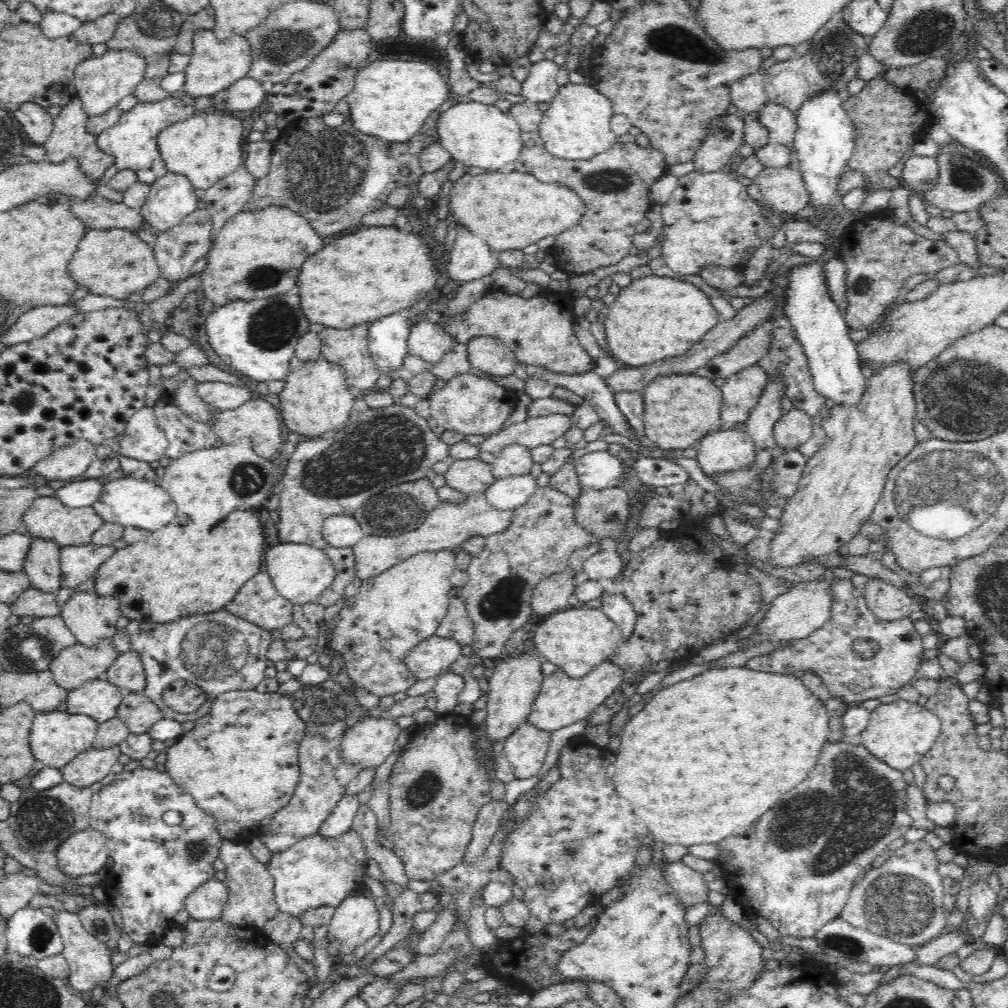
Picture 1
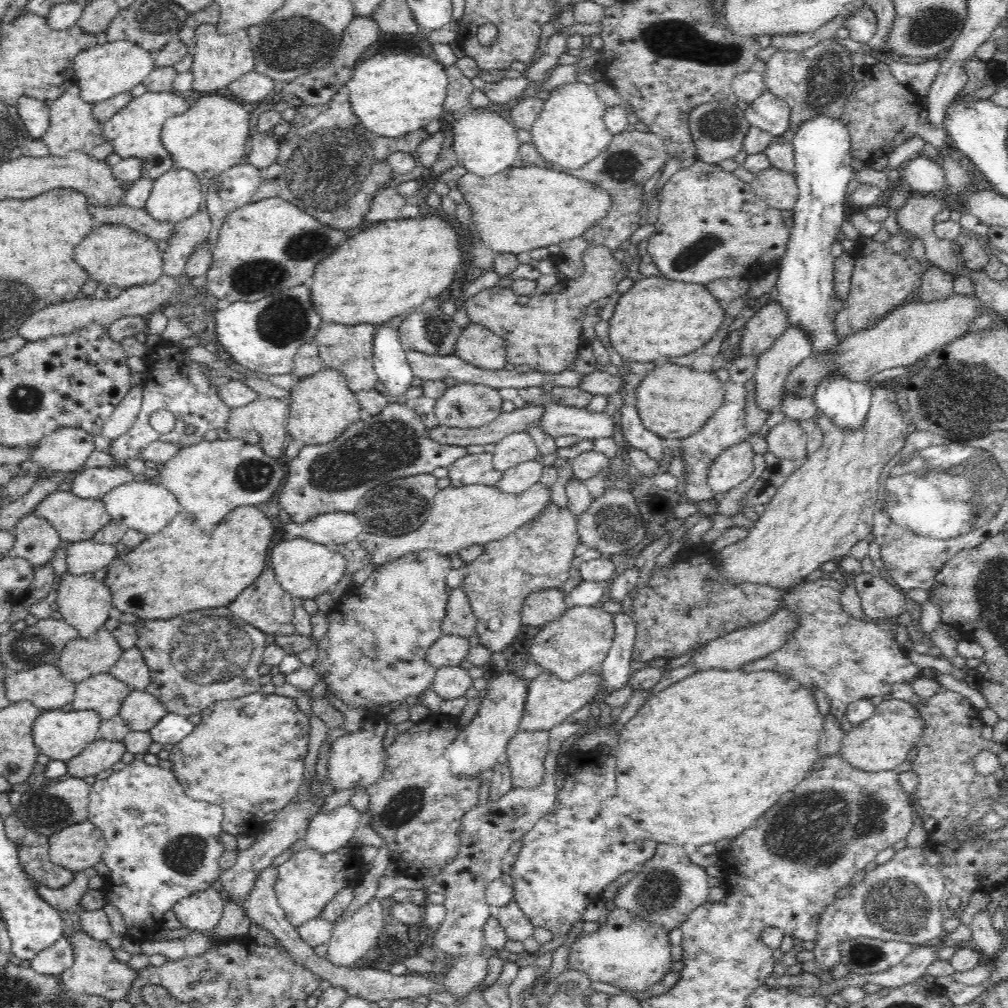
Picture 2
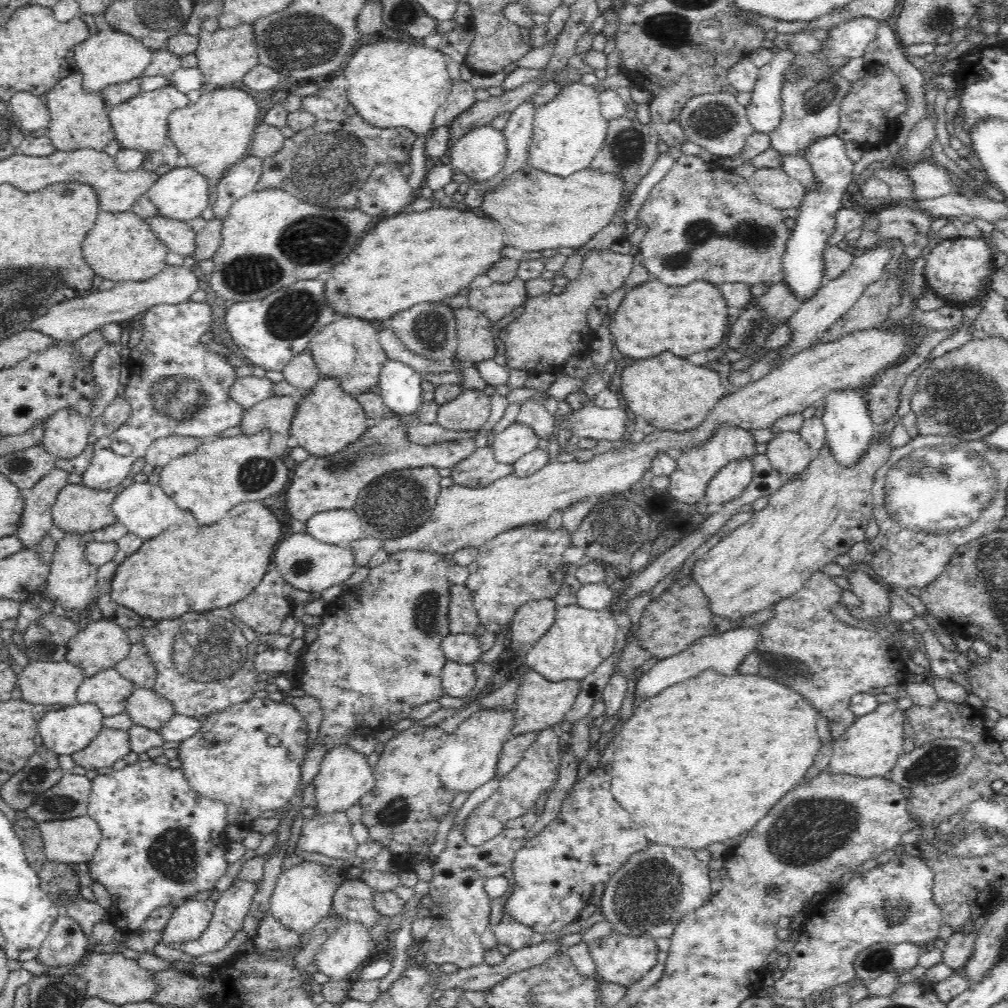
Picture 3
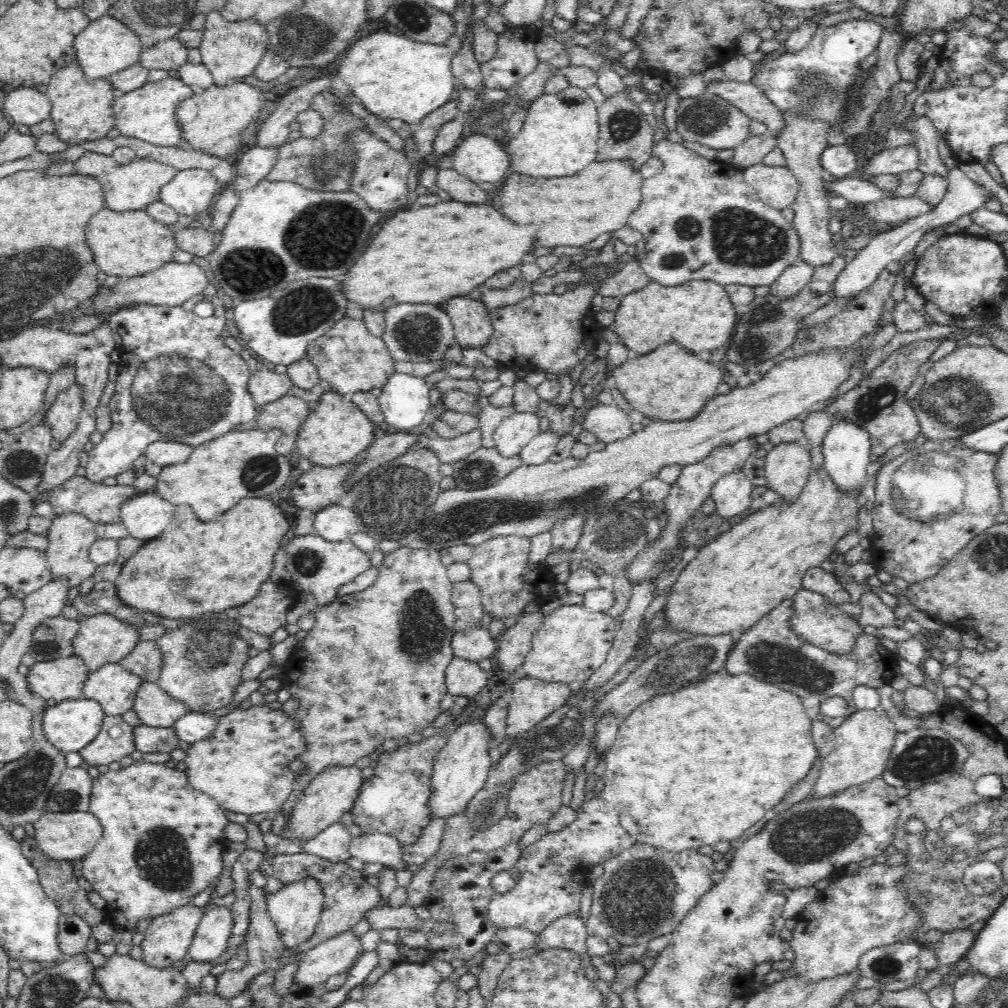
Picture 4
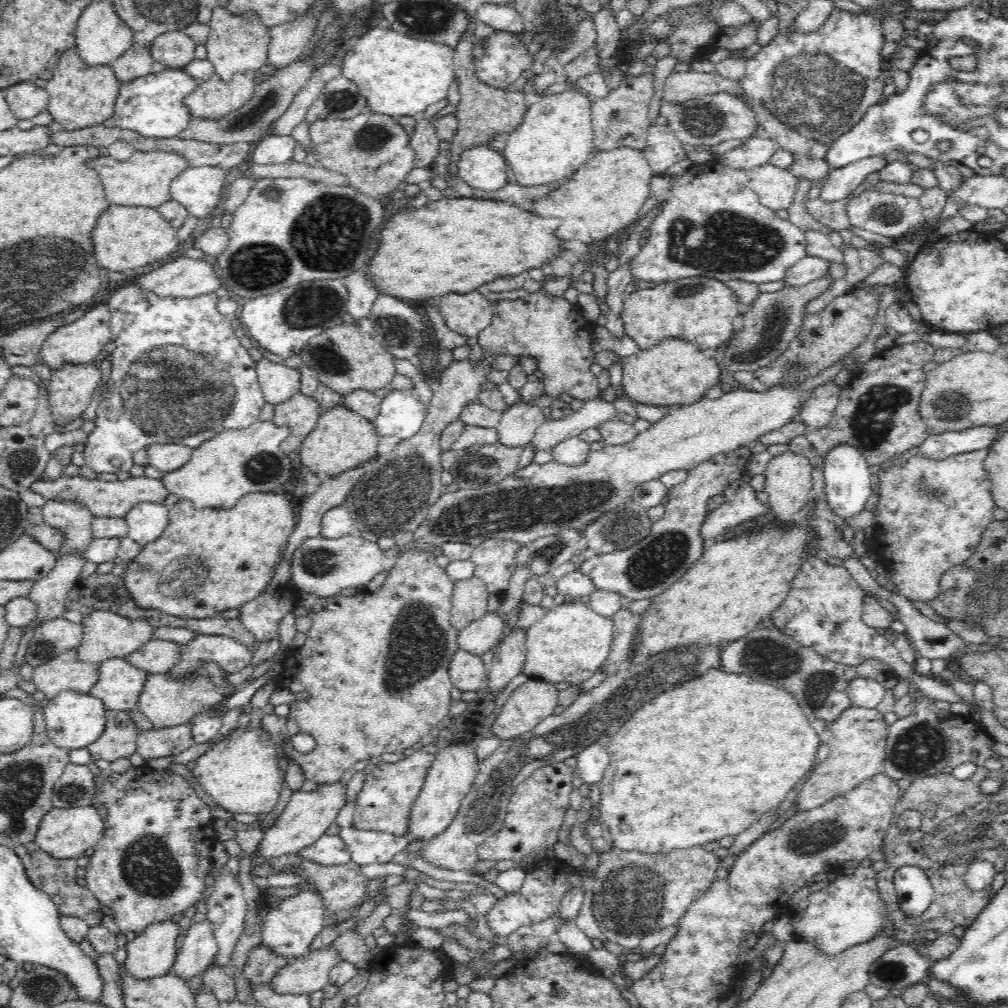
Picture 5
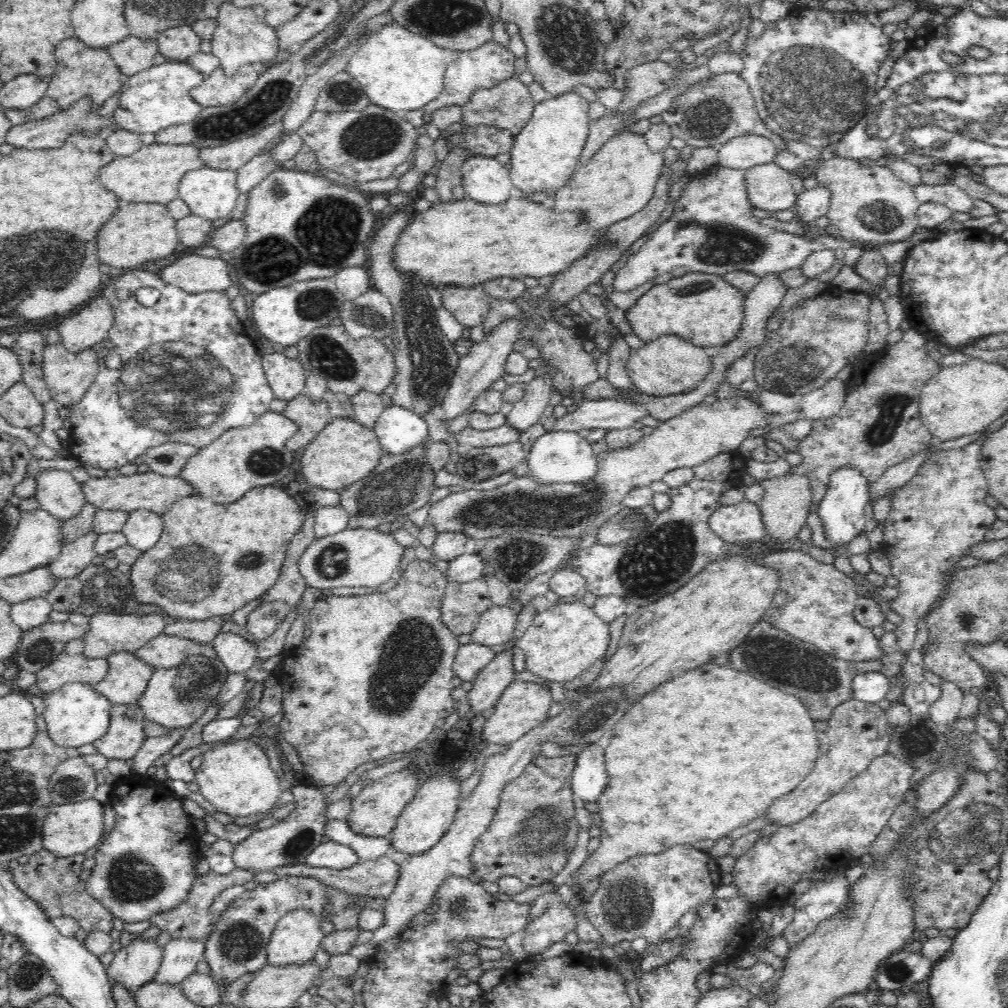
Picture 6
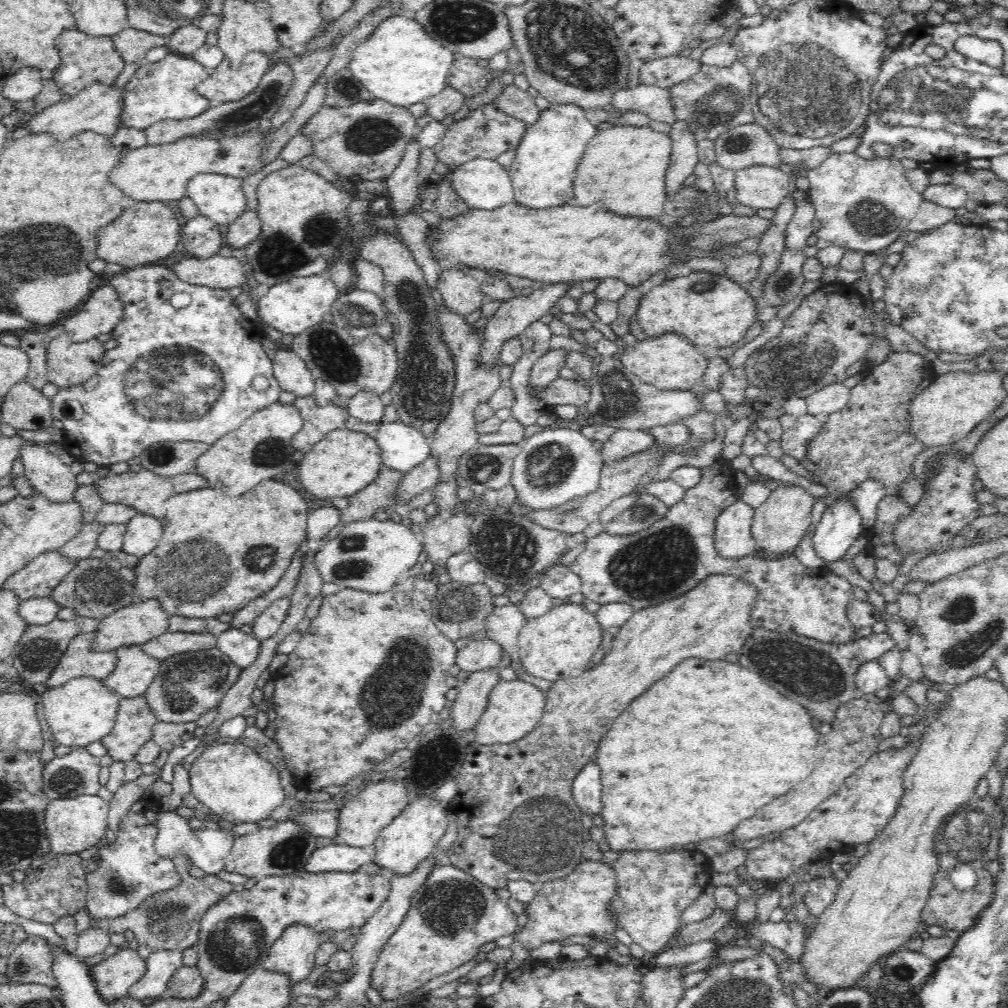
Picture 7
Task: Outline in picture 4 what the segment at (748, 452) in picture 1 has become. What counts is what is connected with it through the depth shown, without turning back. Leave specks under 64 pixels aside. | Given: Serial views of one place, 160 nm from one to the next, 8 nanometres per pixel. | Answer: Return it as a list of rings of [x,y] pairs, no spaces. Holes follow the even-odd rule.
[[[736,470],[719,478],[714,483],[710,497],[715,502],[715,513],[722,518],[738,516],[746,512],[752,504],[752,481],[746,478],[744,471]]]

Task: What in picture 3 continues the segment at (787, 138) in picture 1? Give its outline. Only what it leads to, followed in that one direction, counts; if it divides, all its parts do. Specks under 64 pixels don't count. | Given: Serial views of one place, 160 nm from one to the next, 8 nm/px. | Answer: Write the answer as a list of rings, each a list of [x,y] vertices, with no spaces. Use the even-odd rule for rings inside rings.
[[[780,49],[766,65],[759,68],[758,80],[746,106],[747,117],[755,132],[769,134],[781,121],[781,90],[785,70],[794,60],[794,52]]]

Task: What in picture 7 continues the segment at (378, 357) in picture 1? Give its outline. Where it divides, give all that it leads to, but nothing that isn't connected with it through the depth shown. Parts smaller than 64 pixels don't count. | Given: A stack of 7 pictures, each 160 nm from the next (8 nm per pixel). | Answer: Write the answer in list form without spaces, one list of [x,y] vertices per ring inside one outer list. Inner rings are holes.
[[[401,420],[381,422],[378,430],[376,430],[375,440],[381,449],[383,465],[402,474],[410,472],[414,466],[424,462],[431,454],[431,440],[426,439],[426,434],[422,434]]]

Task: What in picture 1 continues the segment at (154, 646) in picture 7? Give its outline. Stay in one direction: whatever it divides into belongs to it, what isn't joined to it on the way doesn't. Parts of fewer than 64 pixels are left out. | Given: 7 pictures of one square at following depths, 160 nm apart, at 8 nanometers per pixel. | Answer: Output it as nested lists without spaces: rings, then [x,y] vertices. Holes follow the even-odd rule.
[[[134,650],[119,654],[104,677],[125,693],[142,693],[147,685],[143,662]]]

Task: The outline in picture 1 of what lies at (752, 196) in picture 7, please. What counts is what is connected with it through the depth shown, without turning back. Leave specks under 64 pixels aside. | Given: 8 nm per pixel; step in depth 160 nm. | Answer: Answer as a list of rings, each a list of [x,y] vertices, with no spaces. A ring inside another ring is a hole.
[[[788,167],[765,168],[756,178],[753,178],[755,185],[758,185],[764,201],[776,214],[788,213],[796,215],[810,204],[810,192],[804,185],[804,178],[800,170],[792,170]]]

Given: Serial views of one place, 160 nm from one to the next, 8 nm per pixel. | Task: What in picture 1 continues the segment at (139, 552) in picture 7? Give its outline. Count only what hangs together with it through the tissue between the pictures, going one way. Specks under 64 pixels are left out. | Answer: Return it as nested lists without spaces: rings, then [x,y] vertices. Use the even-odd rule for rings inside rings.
[[[137,478],[113,479],[102,488],[102,494],[93,504],[96,513],[102,517],[103,522],[113,522],[124,526],[133,526],[142,530],[158,530],[170,524],[176,516],[178,506],[174,506],[170,494],[166,494],[158,482],[146,481]]]

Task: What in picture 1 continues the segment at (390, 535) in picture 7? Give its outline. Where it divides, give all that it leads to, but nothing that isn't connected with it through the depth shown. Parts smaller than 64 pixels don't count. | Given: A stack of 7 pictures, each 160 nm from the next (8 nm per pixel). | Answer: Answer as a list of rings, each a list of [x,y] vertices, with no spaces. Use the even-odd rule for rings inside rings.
[[[291,542],[270,547],[266,552],[266,570],[276,590],[293,602],[294,606],[316,603],[320,595],[331,586],[336,576],[334,563],[322,549]]]

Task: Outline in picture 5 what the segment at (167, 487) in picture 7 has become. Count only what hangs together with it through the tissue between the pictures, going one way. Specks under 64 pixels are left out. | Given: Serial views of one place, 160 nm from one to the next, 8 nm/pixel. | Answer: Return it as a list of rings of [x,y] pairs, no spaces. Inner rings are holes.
[[[60,476],[53,481],[36,481],[30,485],[30,492],[41,495],[45,499],[62,499],[66,501],[78,501],[90,512],[94,517],[125,517],[138,502],[156,502],[166,507],[178,502],[178,497],[170,493],[164,486],[162,478],[149,478],[144,476],[129,477],[125,480],[102,481],[98,479],[90,479],[76,476]]]

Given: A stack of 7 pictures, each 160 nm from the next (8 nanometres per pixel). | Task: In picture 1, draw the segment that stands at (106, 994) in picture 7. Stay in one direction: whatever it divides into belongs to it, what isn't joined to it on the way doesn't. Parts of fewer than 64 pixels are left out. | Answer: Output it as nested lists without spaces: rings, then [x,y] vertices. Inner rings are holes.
[[[223,876],[204,882],[185,900],[184,909],[190,914],[190,918],[197,920],[218,919],[226,902],[228,902],[229,890]]]

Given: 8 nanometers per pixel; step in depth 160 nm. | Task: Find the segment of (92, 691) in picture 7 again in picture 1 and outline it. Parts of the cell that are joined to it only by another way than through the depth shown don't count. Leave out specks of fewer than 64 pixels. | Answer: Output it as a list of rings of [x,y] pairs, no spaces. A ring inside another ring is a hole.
[[[68,712],[38,713],[34,718],[30,731],[30,746],[33,755],[43,762],[44,766],[51,766],[61,770],[77,754],[93,746],[99,723],[94,718],[84,714],[69,714]]]

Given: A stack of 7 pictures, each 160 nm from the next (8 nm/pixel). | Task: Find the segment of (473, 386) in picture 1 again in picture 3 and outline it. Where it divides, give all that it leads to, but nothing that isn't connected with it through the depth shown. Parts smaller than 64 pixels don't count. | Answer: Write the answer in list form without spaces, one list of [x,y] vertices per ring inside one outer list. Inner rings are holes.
[[[466,389],[458,398],[439,405],[436,424],[462,432],[478,430],[490,416],[490,396],[480,389]]]

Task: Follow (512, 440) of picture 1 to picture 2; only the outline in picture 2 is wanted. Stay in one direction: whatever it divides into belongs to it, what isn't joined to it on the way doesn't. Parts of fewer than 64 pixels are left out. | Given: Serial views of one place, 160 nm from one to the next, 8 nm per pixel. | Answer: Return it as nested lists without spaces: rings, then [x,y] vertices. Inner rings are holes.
[[[561,404],[546,406],[540,418],[544,432],[556,439],[573,434],[580,439],[609,438],[614,434],[614,419],[604,412],[590,412],[586,408],[574,408]]]

